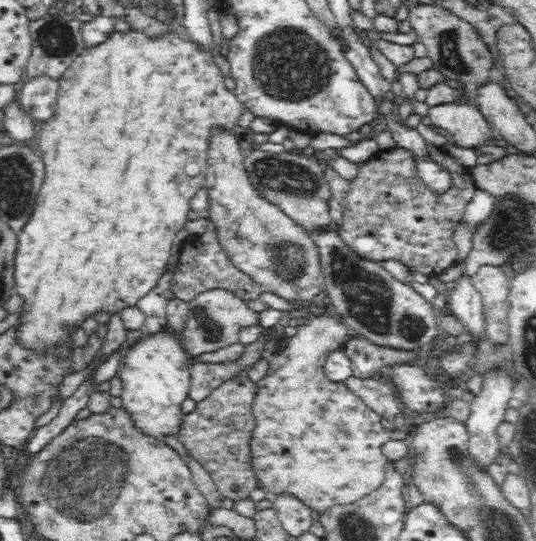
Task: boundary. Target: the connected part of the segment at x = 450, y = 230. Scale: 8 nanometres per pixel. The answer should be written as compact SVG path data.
M430 144L430 156L428 160L444 166L452 174L452 188L446 194L436 194L428 190L418 176L417 164L411 159L411 154L403 148L379 151L374 158L366 162L358 162L358 174L354 180L344 180L333 168L325 168L325 178L330 185L331 196L338 200L344 210L344 220L341 220L341 228L337 233L346 244L367 260L380 261L398 260L412 272L420 272L427 277L439 276L442 272L452 267L458 258L459 248L454 242L454 230L463 222L464 212L468 202L472 200L477 189L471 176L471 170L464 168L461 163L444 154L442 149Z

